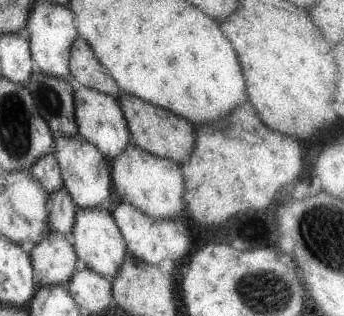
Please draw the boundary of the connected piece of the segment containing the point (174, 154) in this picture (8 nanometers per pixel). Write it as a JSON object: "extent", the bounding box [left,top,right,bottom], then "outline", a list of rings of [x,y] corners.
{"extent":[117,90,194,165],"outline":[[[120,90],[117,101],[124,113],[131,142],[136,144],[138,148],[142,148],[144,152],[150,152],[158,158],[172,160],[178,165],[190,158],[190,154],[194,152],[194,128],[188,120],[182,120],[182,118],[174,116],[172,112],[154,106],[154,104],[150,104],[138,96],[130,96],[124,90]]]}

